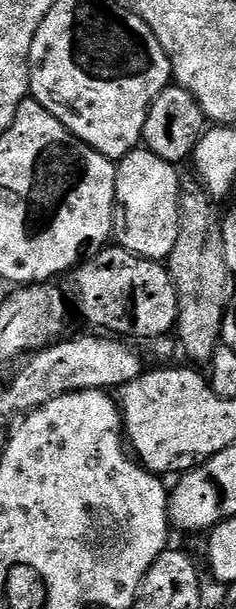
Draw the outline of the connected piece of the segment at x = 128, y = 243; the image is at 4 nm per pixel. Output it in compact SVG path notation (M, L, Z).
M141 145L135 147L130 153L126 153L116 163L116 209L112 216L112 226L114 228L114 239L119 246L126 248L130 253L134 253L138 257L146 257L147 259L155 259L157 261L167 261L170 253L174 253L174 244L178 241L178 221L180 220L180 185L182 175L179 175L177 164L170 161L162 161L162 157L158 157L154 153L150 153L147 147Z

